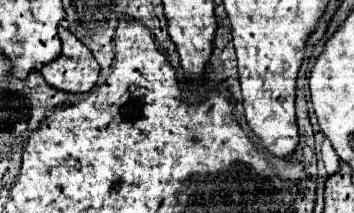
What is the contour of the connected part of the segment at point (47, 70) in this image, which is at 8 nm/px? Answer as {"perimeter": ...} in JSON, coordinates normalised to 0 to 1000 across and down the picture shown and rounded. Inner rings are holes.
{"perimeter":[[[167,127],[167,174],[178,192],[172,258],[116,315],[127,380],[172,427],[240,437],[263,418],[280,352],[280,296],[257,239],[184,127]]]}

